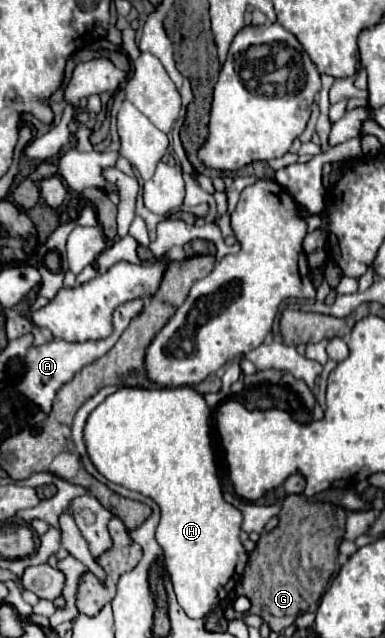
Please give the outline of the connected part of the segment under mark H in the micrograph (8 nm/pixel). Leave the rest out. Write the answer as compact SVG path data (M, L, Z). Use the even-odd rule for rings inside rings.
M120 388L88 418L84 428L88 456L96 470L114 484L156 500L162 510L156 540L164 550L164 564L182 610L190 618L206 618L240 582L248 552L238 534L242 514L226 504L220 490L216 454L212 446L210 408L194 388Z

